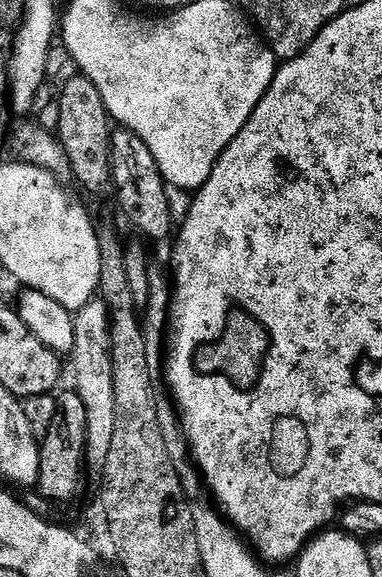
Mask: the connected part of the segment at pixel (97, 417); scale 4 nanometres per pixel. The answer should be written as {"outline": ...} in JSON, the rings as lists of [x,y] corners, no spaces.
{"outline":[[[100,299],[86,303],[86,307],[75,310],[74,351],[70,354],[72,377],[76,380],[74,392],[86,406],[86,431],[88,452],[86,465],[89,470],[103,470],[106,455],[110,455],[110,442],[114,436],[114,386],[111,362],[111,325],[107,307]]]}

